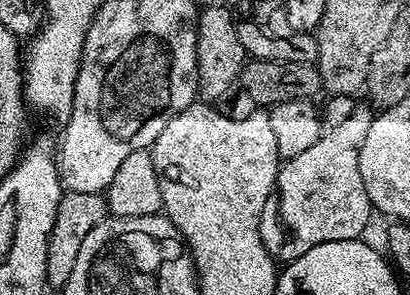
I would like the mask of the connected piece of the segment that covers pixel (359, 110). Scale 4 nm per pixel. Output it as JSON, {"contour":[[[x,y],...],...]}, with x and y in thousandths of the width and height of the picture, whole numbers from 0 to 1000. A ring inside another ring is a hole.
{"contour":[[[893,346],[866,349],[851,400],[837,400],[822,427],[795,434],[785,464],[751,508],[722,522],[722,536],[688,542],[678,576],[673,692],[678,719],[707,783],[707,817],[688,841],[690,885],[705,888],[751,861],[761,834],[790,820],[871,814],[902,759],[907,695],[898,644],[888,644],[888,603],[878,603],[878,495],[898,458],[915,383]]]}

